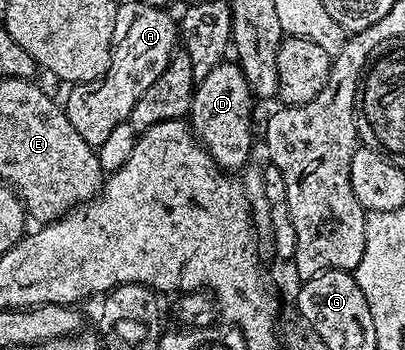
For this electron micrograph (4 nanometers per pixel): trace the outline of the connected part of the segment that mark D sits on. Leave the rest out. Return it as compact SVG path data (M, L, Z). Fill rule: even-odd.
M235 62L218 64L195 85L189 127L220 169L242 169L248 163L246 160L251 156L251 103L251 86L243 69Z

